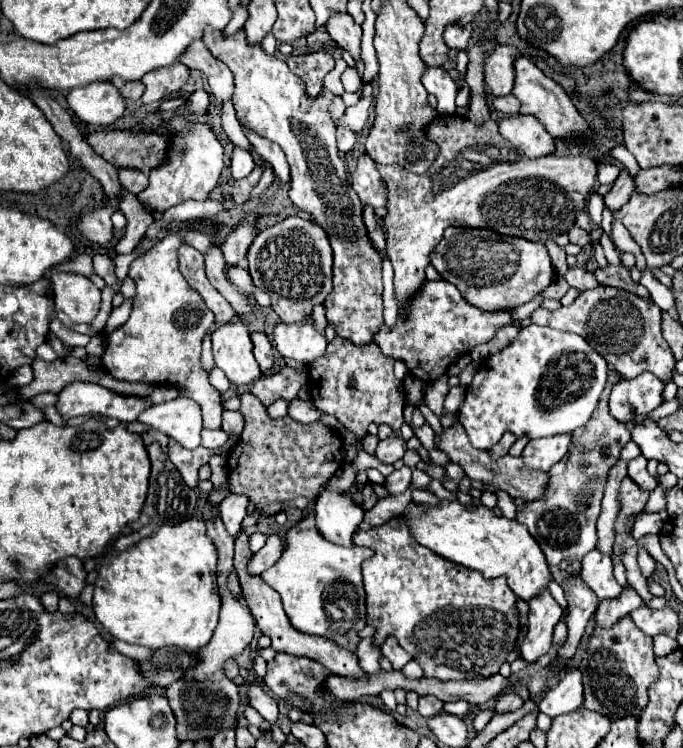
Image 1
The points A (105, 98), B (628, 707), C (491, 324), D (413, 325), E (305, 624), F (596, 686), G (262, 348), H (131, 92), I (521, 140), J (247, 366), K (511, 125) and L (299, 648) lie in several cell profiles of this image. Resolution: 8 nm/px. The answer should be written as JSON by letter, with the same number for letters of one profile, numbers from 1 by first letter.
{"A":1,"B":2,"C":3,"D":3,"E":4,"F":2,"G":5,"H":6,"I":7,"J":8,"K":7,"L":9}

